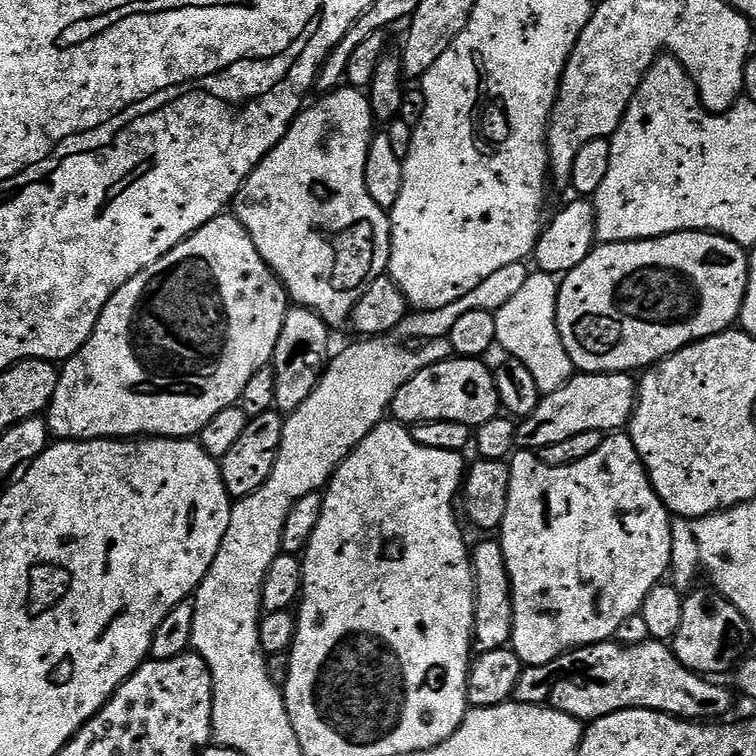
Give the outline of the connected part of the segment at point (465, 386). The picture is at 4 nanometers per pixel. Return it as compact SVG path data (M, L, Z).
M451 358L414 374L392 400L391 415L405 426L426 422L462 422L473 430L501 415L494 372L480 358Z

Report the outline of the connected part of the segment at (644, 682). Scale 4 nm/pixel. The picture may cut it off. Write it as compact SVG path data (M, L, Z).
M649 638L638 644L626 644L611 639L600 644L588 644L584 648L574 648L554 658L554 662L546 662L542 666L525 667L522 678L518 678L514 700L517 704L553 708L581 722L591 722L627 708L649 708L693 722L716 722L727 717L724 715L731 710L733 692L731 687L723 688L716 682L715 679L705 678L701 673L691 672L682 666L667 643Z

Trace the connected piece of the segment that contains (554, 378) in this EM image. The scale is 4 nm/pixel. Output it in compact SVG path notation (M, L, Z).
M536 270L528 275L522 290L518 290L518 294L514 294L514 298L510 298L510 302L506 302L506 306L502 306L494 313L496 318L496 342L506 348L511 359L522 362L522 365L530 370L541 394L558 390L567 380L572 379L574 375L572 359L570 354L566 354L566 346L562 346L562 338L560 337L558 322L556 321L559 293L560 285L557 277L551 276L548 272Z

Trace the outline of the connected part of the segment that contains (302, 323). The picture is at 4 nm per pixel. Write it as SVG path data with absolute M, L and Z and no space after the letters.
M299 306L289 307L282 334L278 334L278 346L272 355L270 367L274 370L274 408L281 414L298 410L318 386L324 369L328 367L328 332L330 325L316 312Z

